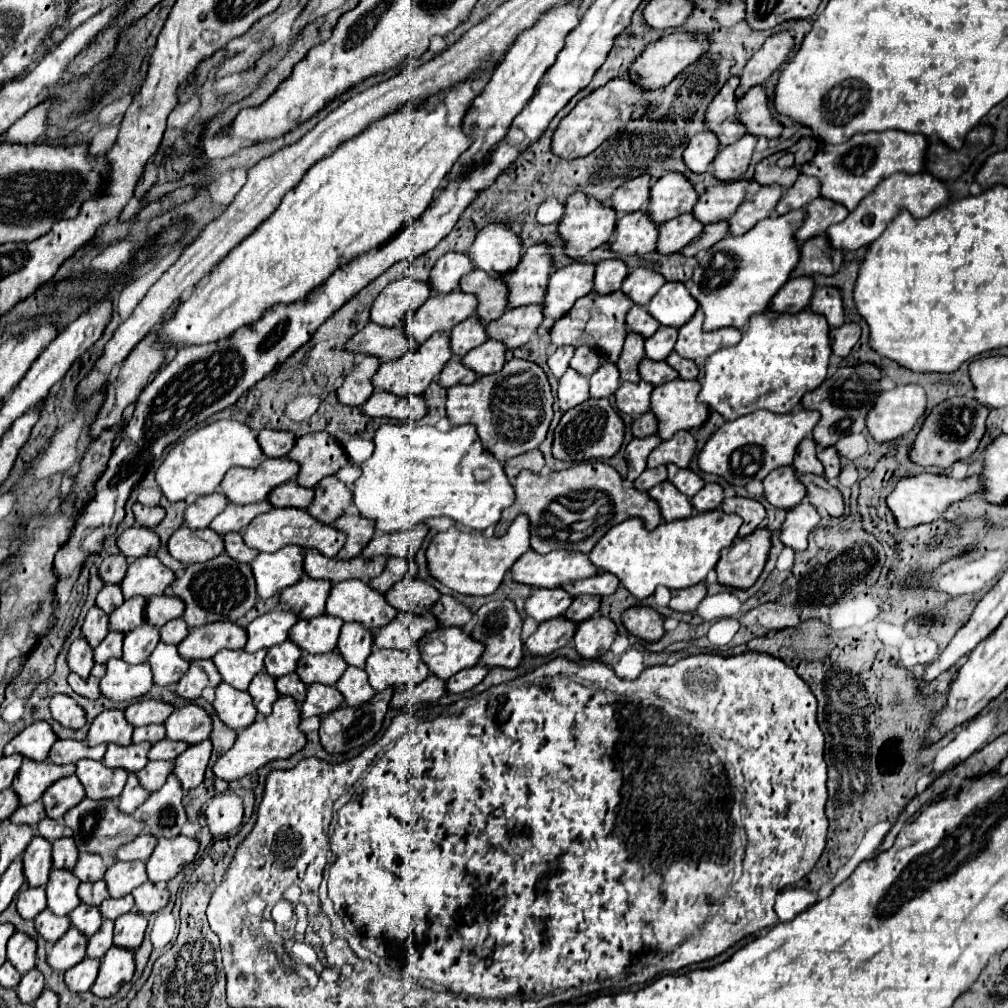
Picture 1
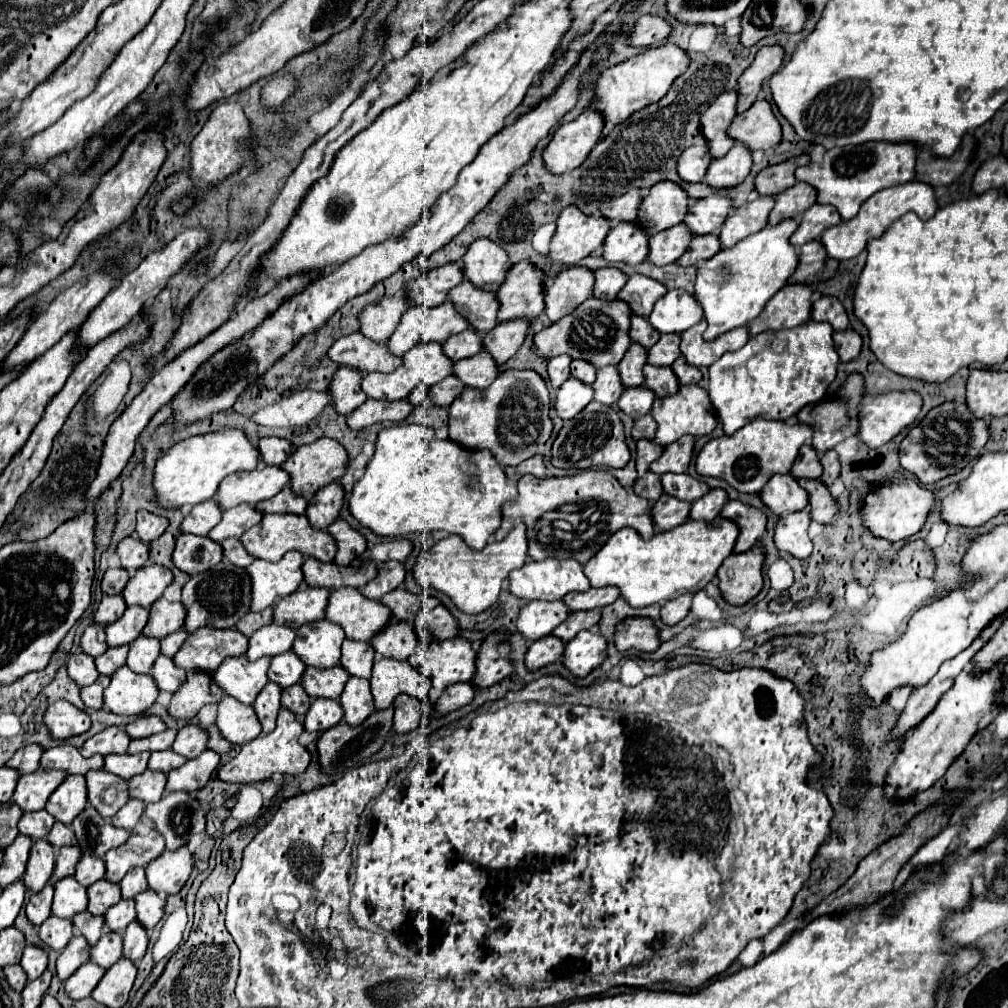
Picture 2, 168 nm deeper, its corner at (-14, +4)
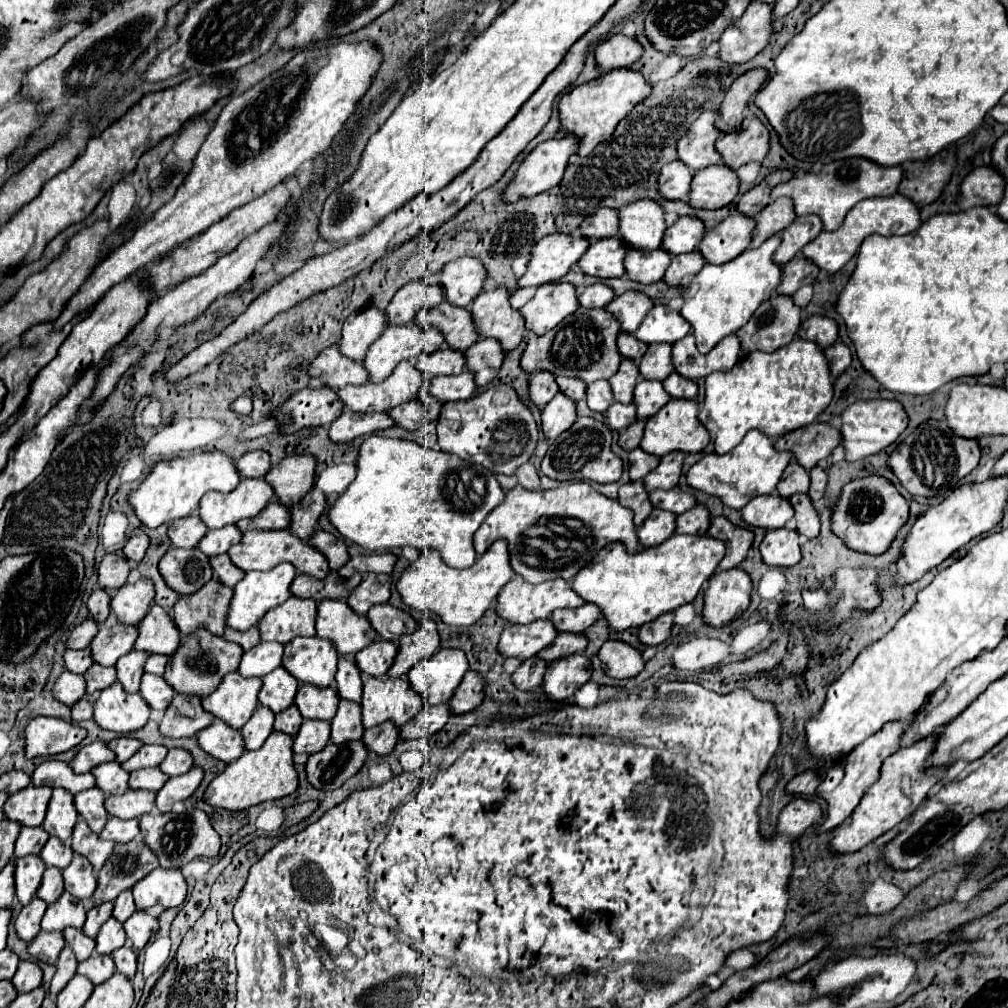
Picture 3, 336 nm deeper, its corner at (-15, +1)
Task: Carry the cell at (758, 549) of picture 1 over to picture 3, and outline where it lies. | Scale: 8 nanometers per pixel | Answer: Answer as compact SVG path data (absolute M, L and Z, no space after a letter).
M743 569L715 571L709 587L703 593L703 623L709 627L723 627L749 605L751 579Z

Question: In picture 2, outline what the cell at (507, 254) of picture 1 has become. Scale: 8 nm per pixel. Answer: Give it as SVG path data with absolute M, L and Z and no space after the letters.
M476 240L464 254L464 278L482 290L498 292L508 268L510 258L492 240Z

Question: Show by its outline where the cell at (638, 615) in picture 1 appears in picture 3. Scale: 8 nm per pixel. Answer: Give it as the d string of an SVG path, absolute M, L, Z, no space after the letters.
M607 641L599 649L603 671L613 679L629 679L643 671L645 661L641 653L623 641Z

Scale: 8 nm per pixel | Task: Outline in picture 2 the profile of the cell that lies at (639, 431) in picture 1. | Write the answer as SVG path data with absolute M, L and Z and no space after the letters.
M650 414L638 418L634 422L634 428L632 428L632 438L634 440L640 440L640 438L654 438L654 432L658 430L658 424L654 424L654 418Z

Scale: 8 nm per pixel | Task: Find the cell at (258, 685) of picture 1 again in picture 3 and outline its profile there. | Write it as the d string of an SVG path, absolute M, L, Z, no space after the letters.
M257 707L255 713L251 715L251 719L243 725L241 735L243 735L243 743L247 751L259 749L265 739L271 735L271 723L273 723L273 711L267 711L267 707Z

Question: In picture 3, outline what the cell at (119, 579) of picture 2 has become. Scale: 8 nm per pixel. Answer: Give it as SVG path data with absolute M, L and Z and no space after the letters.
M95 589L91 593L91 597L87 599L87 609L89 609L89 617L95 619L95 623L101 627L105 623L105 619L109 617L109 593L103 589Z

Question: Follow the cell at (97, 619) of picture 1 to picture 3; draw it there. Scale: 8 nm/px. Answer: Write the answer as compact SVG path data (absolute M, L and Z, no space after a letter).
M67 649L65 655L63 655L63 661L65 661L65 669L67 669L67 671L73 671L73 673L77 673L77 675L83 675L83 673L93 665L87 649L81 649L81 651Z

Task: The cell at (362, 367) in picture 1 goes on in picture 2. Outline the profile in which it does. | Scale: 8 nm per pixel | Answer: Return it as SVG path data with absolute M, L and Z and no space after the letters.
M338 368L334 374L334 380L330 382L330 392L334 396L332 404L338 414L352 414L358 406L366 402L366 396L362 396L362 374L354 372L354 368Z

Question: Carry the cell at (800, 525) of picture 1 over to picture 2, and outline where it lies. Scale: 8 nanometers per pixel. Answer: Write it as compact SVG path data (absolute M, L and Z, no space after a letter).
M808 508L802 512L782 516L776 526L776 534L774 534L774 542L778 550L790 552L796 558L808 558L814 548L812 540L808 538L808 526L810 526Z

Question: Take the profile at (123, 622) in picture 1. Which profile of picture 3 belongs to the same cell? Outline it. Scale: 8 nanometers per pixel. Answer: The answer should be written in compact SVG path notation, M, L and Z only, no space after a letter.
M115 623L113 627L101 627L99 633L89 643L93 663L103 667L113 667L119 657L127 655L133 649L137 627Z

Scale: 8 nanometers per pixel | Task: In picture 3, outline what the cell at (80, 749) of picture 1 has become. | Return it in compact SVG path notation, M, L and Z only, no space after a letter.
M45 761L31 775L31 783L35 787L41 787L41 785L49 785L53 789L55 787L63 787L65 791L69 791L71 795L75 795L79 791L95 787L95 777L91 773L77 775L63 761Z

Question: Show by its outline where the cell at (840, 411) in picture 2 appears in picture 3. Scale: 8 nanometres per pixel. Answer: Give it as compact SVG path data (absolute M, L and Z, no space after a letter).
M813 423L779 437L775 441L775 449L793 453L793 459L809 471L821 459L829 457L839 443L841 443L839 429L831 429L825 423Z

